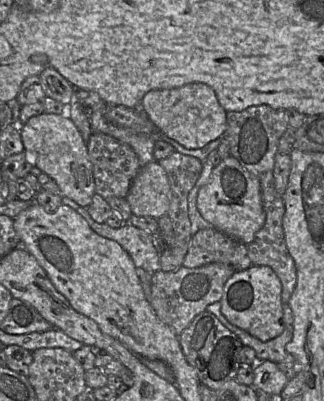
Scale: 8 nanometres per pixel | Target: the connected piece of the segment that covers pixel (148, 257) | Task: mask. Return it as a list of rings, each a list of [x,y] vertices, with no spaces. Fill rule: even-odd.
[[[68,197],[62,198],[62,204],[77,211],[97,234],[118,242],[129,253],[136,268],[142,268],[149,273],[161,270],[157,234],[127,222],[120,228],[112,228],[107,223],[98,223],[91,217],[87,208]]]

